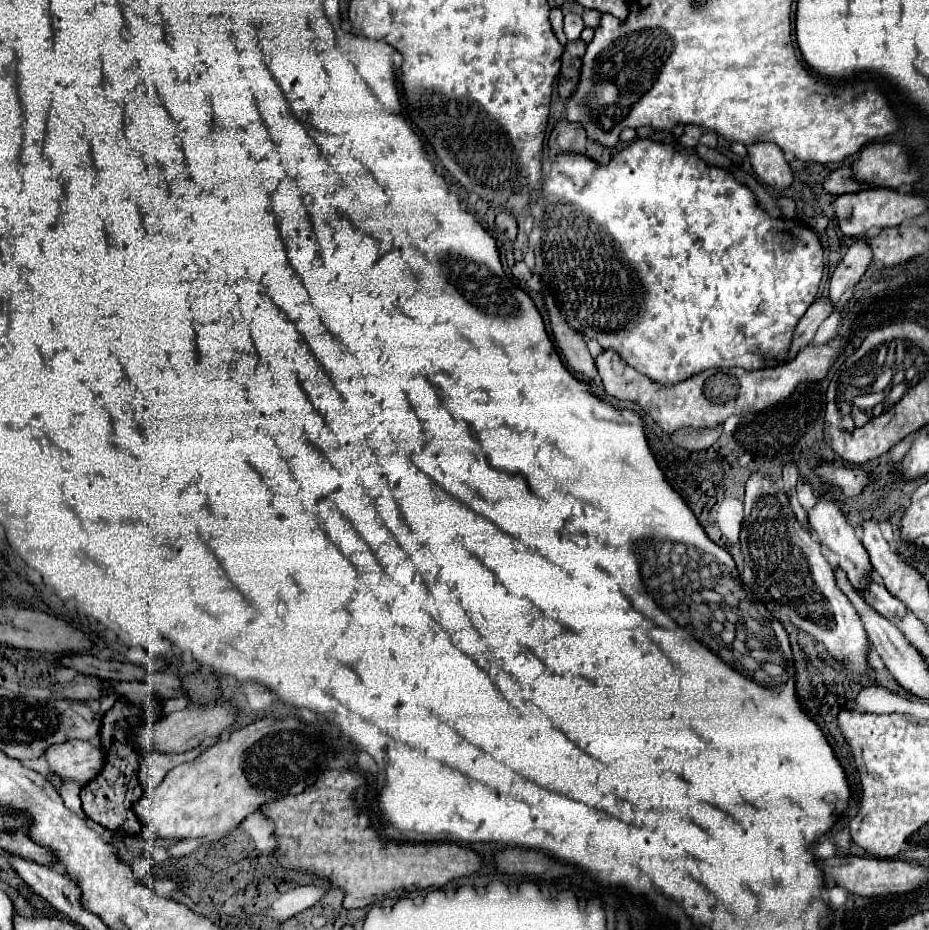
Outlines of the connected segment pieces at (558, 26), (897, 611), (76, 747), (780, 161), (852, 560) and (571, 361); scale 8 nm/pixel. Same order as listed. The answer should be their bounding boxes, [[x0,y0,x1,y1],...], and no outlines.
[[551,8,567,44],[865,582,907,620],[45,740,105,784],[749,144,793,188],[809,498,873,592],[547,294,597,380]]

